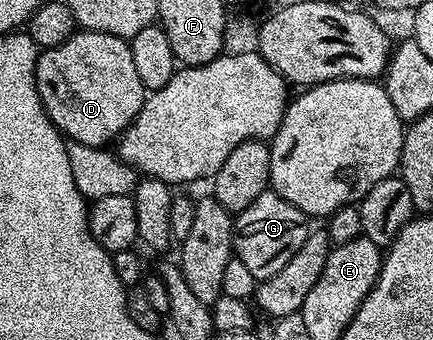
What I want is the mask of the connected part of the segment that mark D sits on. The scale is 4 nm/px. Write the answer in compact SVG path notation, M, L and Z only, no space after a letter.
M83 29L62 41L62 45L45 47L37 54L36 88L61 135L97 148L107 148L119 140L138 117L146 98L146 88L134 69L129 40Z

